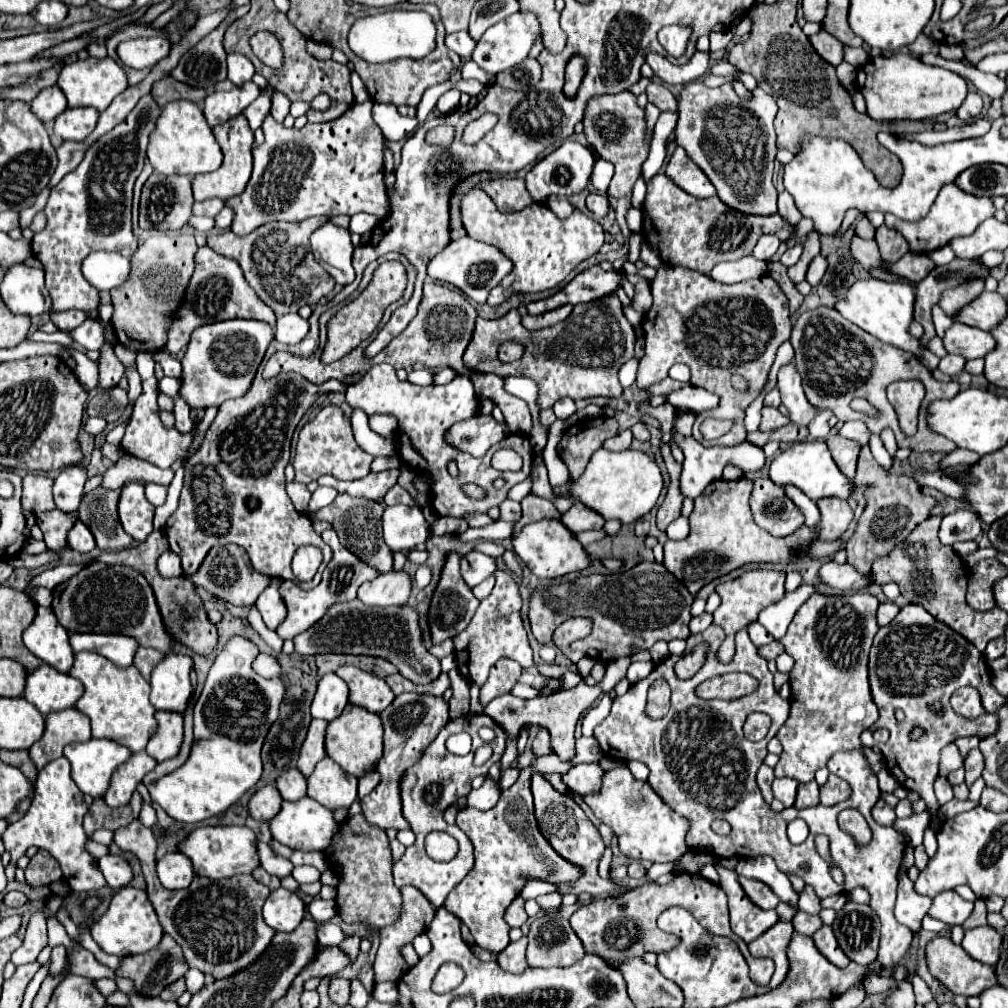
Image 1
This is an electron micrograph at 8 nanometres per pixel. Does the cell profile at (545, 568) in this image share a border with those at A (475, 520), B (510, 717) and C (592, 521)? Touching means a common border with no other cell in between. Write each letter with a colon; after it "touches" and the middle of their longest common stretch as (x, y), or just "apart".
A: apart
B: apart
C: touches (566, 526)

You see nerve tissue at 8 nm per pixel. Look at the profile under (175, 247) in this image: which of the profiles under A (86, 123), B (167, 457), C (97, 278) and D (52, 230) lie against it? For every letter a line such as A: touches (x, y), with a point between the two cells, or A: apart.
A: apart
B: touches (145, 351)
C: touches (126, 278)
D: touches (135, 249)

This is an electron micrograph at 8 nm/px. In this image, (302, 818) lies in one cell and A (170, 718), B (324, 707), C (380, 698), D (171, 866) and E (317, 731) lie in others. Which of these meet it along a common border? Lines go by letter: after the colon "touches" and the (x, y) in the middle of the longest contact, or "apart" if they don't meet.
A: apart
B: apart
C: apart
D: apart
E: apart

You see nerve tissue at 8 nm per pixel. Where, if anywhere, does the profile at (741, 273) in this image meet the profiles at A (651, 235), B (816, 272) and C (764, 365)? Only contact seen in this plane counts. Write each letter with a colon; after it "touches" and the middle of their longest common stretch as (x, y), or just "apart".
A: touches (728, 260)
B: apart
C: touches (736, 282)

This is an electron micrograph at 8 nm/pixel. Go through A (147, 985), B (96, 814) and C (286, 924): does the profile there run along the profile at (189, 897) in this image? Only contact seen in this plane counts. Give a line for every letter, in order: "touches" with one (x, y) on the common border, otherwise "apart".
A: touches (180, 947)
B: touches (125, 825)
C: touches (262, 914)

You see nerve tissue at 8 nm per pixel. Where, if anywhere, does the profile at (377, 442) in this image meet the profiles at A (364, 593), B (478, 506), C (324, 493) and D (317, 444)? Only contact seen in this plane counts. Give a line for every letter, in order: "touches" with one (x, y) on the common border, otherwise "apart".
A: apart
B: touches (397, 444)
C: apart
D: touches (357, 441)

